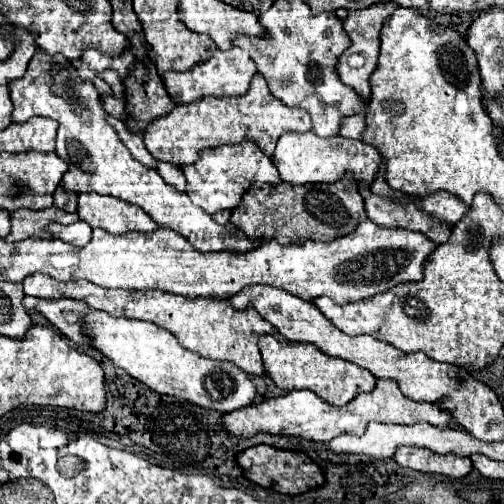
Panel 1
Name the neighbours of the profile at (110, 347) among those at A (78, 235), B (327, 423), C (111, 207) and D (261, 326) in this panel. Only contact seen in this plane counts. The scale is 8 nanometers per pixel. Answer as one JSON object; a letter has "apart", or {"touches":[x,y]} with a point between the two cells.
{"A":"apart","B":{"touches":[238,408]},"C":"apart","D":{"touches":[176,339]}}

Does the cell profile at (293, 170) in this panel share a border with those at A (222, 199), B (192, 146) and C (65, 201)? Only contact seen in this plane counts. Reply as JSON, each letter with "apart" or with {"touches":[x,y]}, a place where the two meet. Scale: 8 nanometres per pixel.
{"A":{"touches":[276,169]},"B":{"touches":[285,133]},"C":"apart"}

